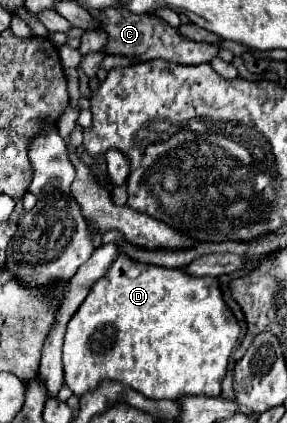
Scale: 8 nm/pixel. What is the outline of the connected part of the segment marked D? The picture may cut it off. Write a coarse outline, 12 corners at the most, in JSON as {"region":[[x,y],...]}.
{"region":[[119,254],[67,324],[65,384],[219,396],[219,280]]}

